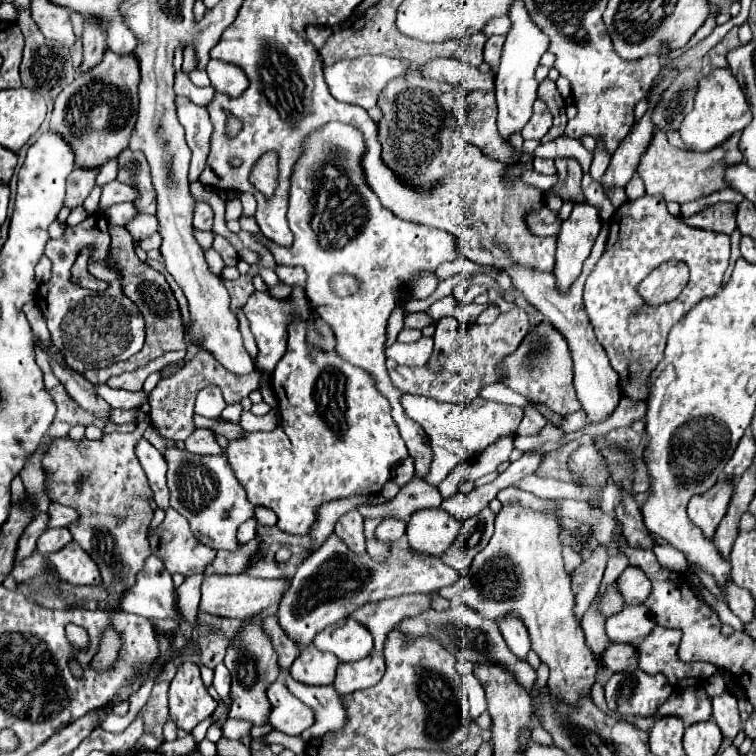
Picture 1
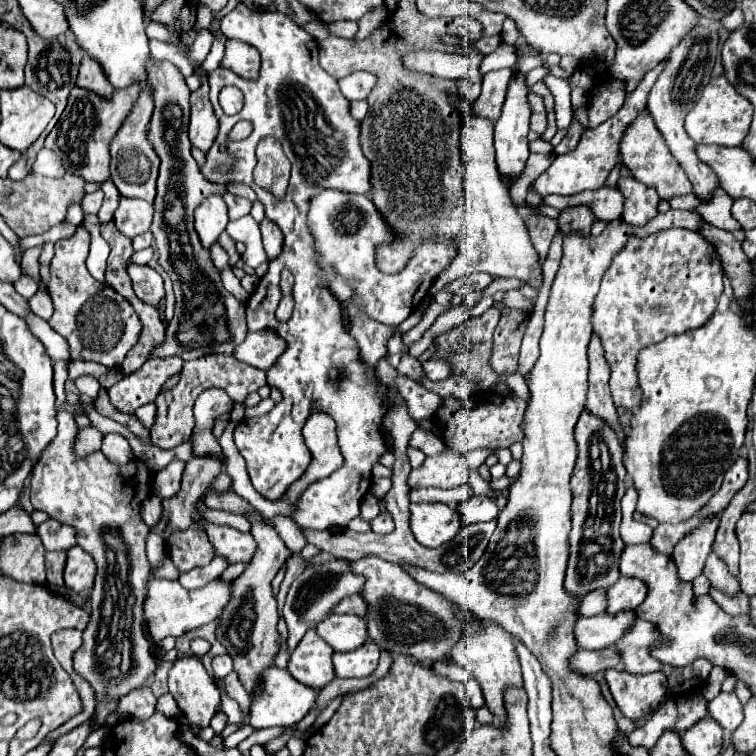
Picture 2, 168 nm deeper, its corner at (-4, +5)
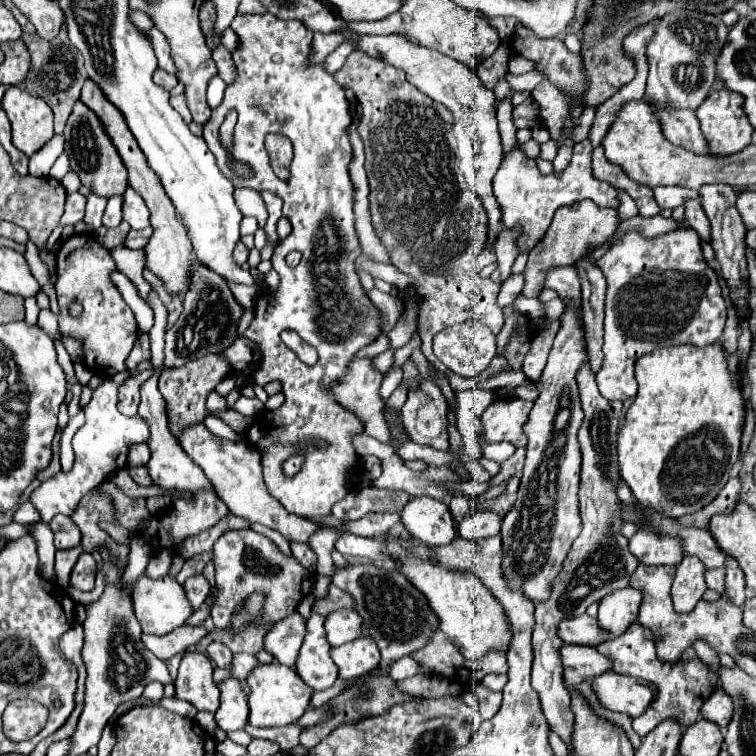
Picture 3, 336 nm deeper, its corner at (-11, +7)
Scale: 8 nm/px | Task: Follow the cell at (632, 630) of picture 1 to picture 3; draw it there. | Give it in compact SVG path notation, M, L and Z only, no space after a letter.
M588 615L560 621L558 633L564 643L578 643L578 645L592 645L592 647L596 647L606 639L606 633L598 627L598 621Z

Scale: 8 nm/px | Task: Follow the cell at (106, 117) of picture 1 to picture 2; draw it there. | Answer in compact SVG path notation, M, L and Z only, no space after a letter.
M141 83L125 87L125 91L113 91L113 99L101 99L101 95L93 95L83 87L73 87L59 123L45 139L45 147L49 147L51 151L55 151L55 155L61 157L69 173L75 173L85 181L103 183L105 179L109 179L109 143L113 141L121 123L125 123L125 119L129 117L129 111L133 111L133 103L137 103L139 93Z

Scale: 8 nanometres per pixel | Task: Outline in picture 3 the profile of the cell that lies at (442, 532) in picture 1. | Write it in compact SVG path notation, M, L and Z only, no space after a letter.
M412 497L404 505L400 519L406 531L428 547L448 545L456 535L448 505L432 497Z

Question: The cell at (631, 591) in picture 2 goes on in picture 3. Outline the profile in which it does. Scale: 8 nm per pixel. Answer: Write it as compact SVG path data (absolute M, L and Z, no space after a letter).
M626 587L620 591L610 593L600 601L600 611L598 611L598 625L610 635L620 635L628 625L632 625L638 619L642 603L642 593L638 589Z

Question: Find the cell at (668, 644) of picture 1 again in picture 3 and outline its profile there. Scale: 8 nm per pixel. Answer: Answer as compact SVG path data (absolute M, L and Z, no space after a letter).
M632 623L626 633L600 643L596 649L604 657L612 659L614 673L646 679L652 685L656 685L658 695L654 703L648 705L648 709L632 721L632 727L640 737L650 733L664 719L676 719L684 727L692 725L700 717L700 705L710 697L710 693L716 689L718 683L716 673L704 663L662 663L656 655L656 645L650 629L644 629L644 625L640 623Z

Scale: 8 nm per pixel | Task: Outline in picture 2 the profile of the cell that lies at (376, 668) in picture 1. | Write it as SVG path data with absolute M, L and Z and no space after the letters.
M373 641L361 645L355 651L333 655L335 675L341 677L341 679L369 677L377 669L377 661L379 661L379 647Z

